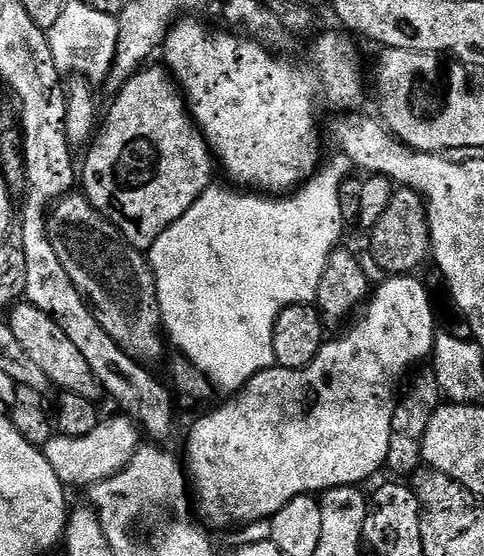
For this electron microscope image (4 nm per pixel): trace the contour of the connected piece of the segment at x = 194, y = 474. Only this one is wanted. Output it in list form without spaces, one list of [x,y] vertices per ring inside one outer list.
[[[392,274],[380,289],[371,293],[366,307],[359,313],[360,320],[351,321],[352,329],[345,334],[344,340],[329,339],[320,347],[320,353],[316,355],[316,361],[303,370],[269,370],[259,372],[252,383],[239,394],[233,395],[229,404],[221,406],[217,412],[204,416],[192,428],[188,436],[188,460],[190,480],[196,483],[196,500],[200,503],[200,512],[209,520],[207,523],[213,529],[228,528],[231,524],[252,524],[255,520],[267,521],[276,515],[286,502],[290,502],[299,496],[309,494],[323,494],[331,488],[341,488],[347,484],[353,486],[363,485],[363,480],[368,480],[379,468],[383,469],[388,463],[388,451],[390,450],[390,430],[392,429],[392,409],[394,397],[397,395],[396,383],[407,374],[408,368],[416,364],[416,360],[427,361],[432,354],[432,348],[436,344],[436,312],[432,309],[432,300],[424,289],[424,284],[412,274]]]

